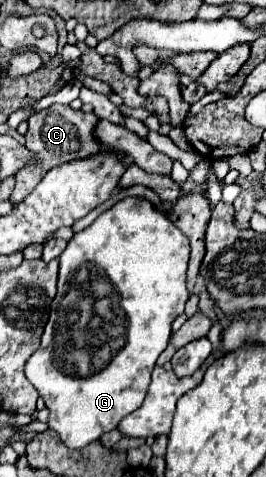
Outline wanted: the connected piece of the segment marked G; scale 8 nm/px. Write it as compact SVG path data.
M124 197L104 211L90 227L68 241L68 247L58 259L57 294L51 309L59 310L59 303L68 291L68 283L74 281L76 271L88 263L96 263L106 271L120 295L124 313L128 309L128 339L102 371L80 377L70 371L78 369L76 363L74 367L64 367L60 359L56 361L56 351L52 347L57 316L48 319L38 351L26 363L28 381L38 389L50 409L48 427L54 429L70 449L84 449L92 441L98 441L106 431L118 427L128 413L142 405L156 359L168 345L172 321L184 311L188 301L188 257L190 245L186 235L166 213L158 211L144 197Z

